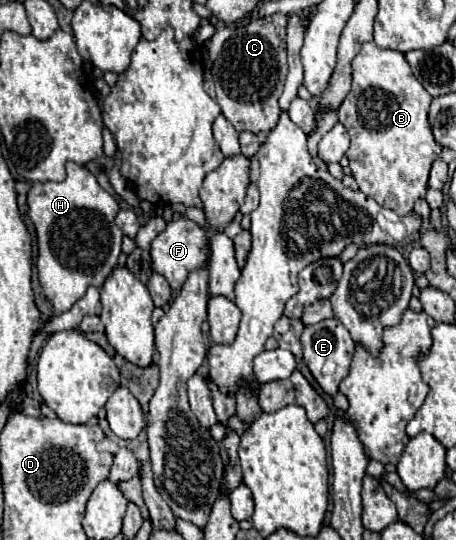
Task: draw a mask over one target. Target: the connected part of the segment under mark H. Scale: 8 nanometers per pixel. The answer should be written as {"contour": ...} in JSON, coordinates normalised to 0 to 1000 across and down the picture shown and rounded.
{"contour":[[[147,302],[147,328],[134,339],[72,339],[59,357],[64,376],[64,402],[81,428],[81,454],[86,454],[86,476],[81,476],[81,509],[86,524],[103,546],[103,554],[121,569],[121,583],[147,576],[182,543],[191,531],[221,531],[235,509],[257,491],[257,476],[265,469],[265,424],[252,417],[252,394],[261,391],[261,380],[252,365],[243,365],[226,346],[217,346],[213,331],[169,302]]]}

